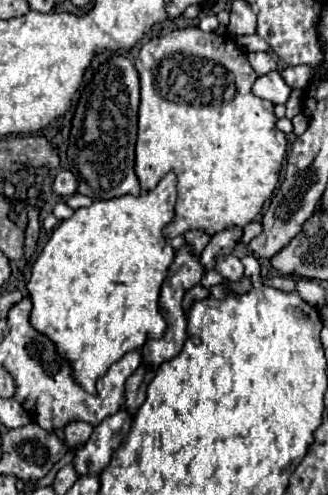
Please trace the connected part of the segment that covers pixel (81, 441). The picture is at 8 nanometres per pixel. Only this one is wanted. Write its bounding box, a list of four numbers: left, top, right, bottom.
[64,421,94,448]

